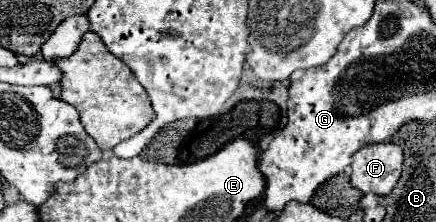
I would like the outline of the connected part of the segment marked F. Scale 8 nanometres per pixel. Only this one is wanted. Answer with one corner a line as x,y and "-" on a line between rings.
390,141
368,145
354,153
352,185
362,193
388,195
400,179
402,149

